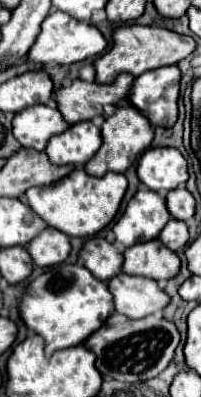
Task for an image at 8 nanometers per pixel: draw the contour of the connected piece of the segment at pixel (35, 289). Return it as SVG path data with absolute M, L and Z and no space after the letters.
M66 262L32 280L20 302L20 316L24 324L28 326L28 330L42 336L50 350L84 344L84 340L92 332L96 332L112 312L114 302L106 288L106 282L98 280L88 268Z

